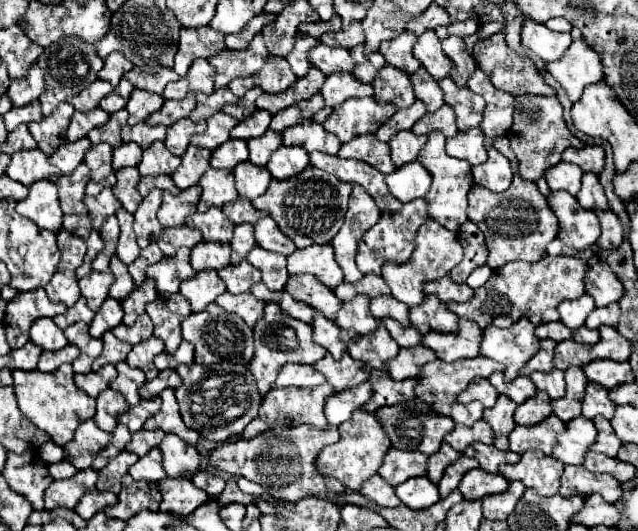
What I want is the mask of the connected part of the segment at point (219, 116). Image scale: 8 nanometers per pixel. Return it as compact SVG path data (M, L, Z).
M219 111L219 113L215 113L215 115L211 115L211 117L207 119L207 129L205 129L205 133L193 135L193 137L191 137L191 143L213 151L215 147L223 145L223 143L229 139L229 131L233 129L235 123L239 123L235 117Z

